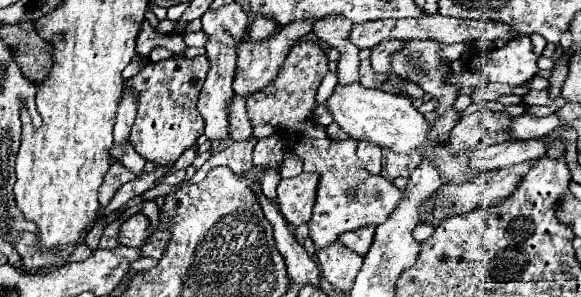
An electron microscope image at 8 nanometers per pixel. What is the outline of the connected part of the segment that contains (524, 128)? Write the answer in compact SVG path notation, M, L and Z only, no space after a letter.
M523 113L519 117L511 117L511 131L509 131L509 135L513 139L525 141L525 139L531 139L531 137L547 135L557 125L565 125L565 121L561 121L555 113L547 115L547 117L535 117L535 115Z

